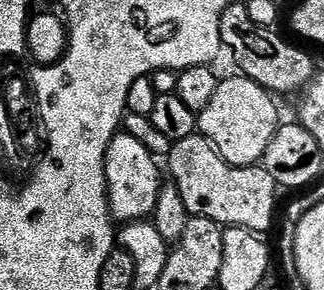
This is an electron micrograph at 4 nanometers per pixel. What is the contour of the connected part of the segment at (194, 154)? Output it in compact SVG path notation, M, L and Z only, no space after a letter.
M200 134L186 135L179 140L167 156L169 172L175 182L166 179L162 183L154 208L153 223L164 239L176 242L187 233L190 227L187 211L202 216L210 225L246 228L248 232L265 234L277 212L279 186L264 166L231 166Z

